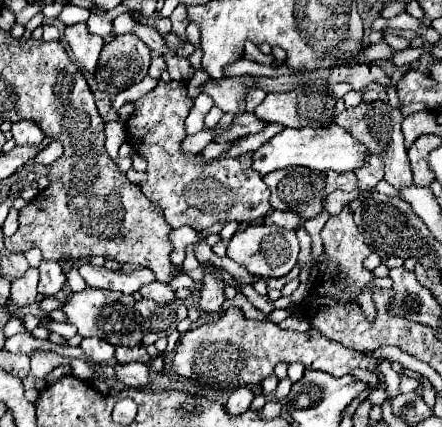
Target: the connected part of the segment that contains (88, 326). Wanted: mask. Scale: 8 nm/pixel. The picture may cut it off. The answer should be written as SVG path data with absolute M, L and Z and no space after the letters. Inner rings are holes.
M87 287L85 291L69 293L69 301L65 301L63 311L81 337L101 337L115 347L135 347L143 341L143 317L139 317L139 311L135 309L133 295Z

